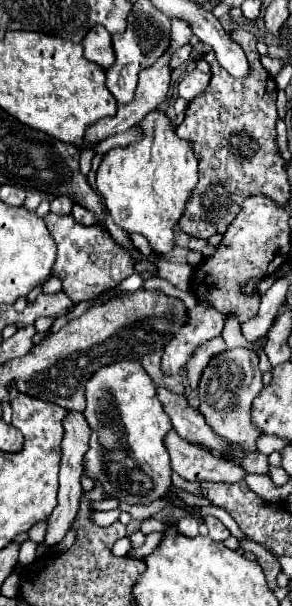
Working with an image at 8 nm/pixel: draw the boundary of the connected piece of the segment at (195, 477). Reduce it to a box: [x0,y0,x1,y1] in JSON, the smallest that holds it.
[163,429,245,483]

